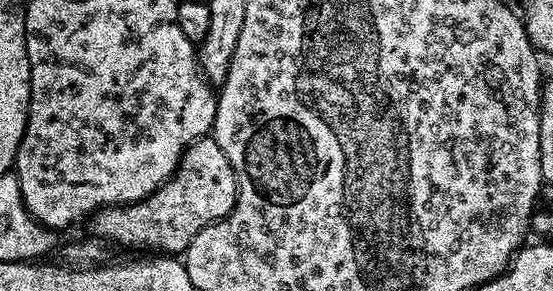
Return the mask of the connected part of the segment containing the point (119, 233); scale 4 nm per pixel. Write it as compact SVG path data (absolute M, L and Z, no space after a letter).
M202 138L182 154L172 178L162 188L152 192L146 200L140 200L138 204L118 204L115 208L103 208L93 213L92 235L105 242L114 240L125 248L157 248L153 250L161 254L181 254L189 247L195 234L199 234L199 230L231 214L236 201L237 175L233 173L231 162L227 162L227 154L219 150L216 140Z

